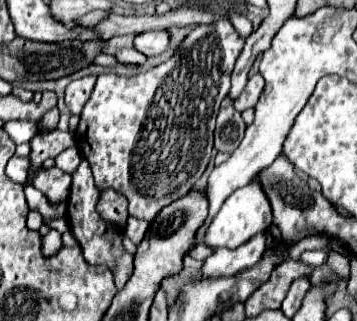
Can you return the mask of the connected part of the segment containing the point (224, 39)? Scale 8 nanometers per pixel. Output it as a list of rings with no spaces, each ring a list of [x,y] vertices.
[[[225,16],[211,24],[199,24],[167,62],[145,74],[125,78],[109,72],[97,76],[95,90],[81,112],[75,140],[79,152],[83,152],[93,170],[95,186],[99,190],[115,188],[127,196],[129,216],[151,222],[161,208],[185,196],[205,172],[213,152],[213,130],[219,104],[229,92],[229,76],[243,42],[245,40]]]

